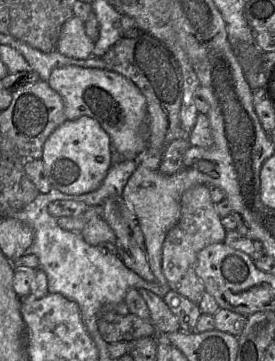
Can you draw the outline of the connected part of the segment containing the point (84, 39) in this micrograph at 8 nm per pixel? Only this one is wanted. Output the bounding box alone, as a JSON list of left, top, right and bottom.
[55,18,94,59]

